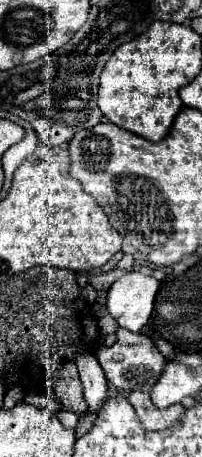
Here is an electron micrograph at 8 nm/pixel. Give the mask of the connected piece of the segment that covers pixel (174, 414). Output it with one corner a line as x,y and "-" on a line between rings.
138,390
126,394
126,398
134,406
138,418
140,418
140,422
142,422
142,426
146,430
164,430
164,428
170,428
184,414
184,406
182,404
168,406
168,408
160,410
160,408
152,406
150,394
140,394

